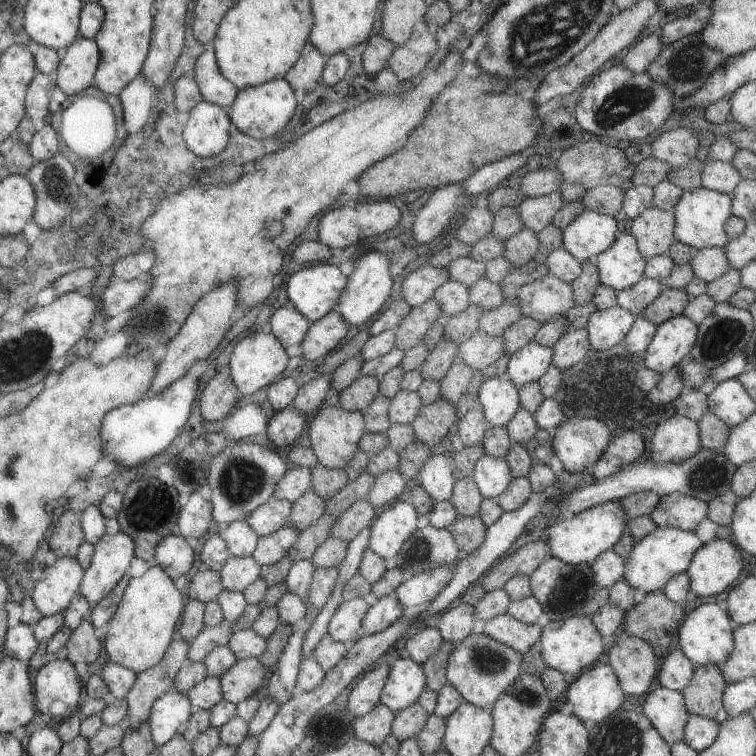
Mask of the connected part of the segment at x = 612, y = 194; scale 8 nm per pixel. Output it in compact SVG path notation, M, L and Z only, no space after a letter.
M610 184L597 185L585 190L579 204L583 211L595 211L613 217L621 208L623 195L624 188Z

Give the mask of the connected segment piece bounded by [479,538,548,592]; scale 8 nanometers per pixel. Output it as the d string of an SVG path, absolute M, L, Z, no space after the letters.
M544 538L531 540L508 556L499 558L479 578L479 583L485 592L501 589L512 576L529 576L547 556Z

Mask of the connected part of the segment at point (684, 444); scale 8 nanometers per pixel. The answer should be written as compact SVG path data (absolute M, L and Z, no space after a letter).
M677 414L658 424L650 440L652 463L685 461L700 449L696 421Z

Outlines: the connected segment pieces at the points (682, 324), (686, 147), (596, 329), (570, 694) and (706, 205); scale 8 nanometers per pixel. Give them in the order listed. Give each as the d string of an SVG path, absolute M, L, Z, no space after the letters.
M683 313L667 319L656 326L642 354L642 366L664 374L689 352L695 337L696 324Z
M675 128L660 134L650 143L650 156L658 161L668 164L670 168L685 166L691 158L696 156L698 140L692 129Z
M617 305L596 310L589 316L584 328L589 348L598 351L611 348L627 334L634 320L634 315Z
M595 662L587 669L581 672L573 683L567 685L564 692L566 702L573 707L571 715L576 716L582 723L585 720L591 722L602 722L605 717L619 710L623 701L626 700L624 692L619 686L616 674L613 672L609 663Z
M697 187L692 191L682 192L673 207L675 241L699 249L722 247L728 238L724 233L724 222L730 217L730 196L717 191Z

